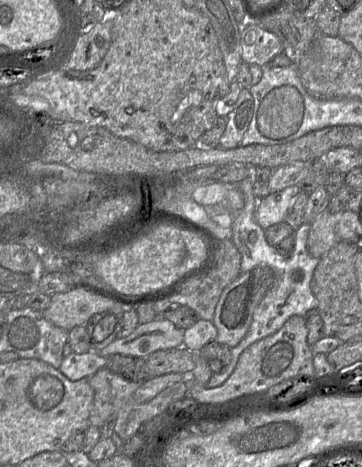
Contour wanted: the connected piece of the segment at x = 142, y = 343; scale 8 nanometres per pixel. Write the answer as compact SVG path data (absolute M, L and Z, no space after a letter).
M156 317L148 323L139 323L130 335L114 340L97 353L102 357L114 354L147 357L158 350L182 347L183 340L184 330L164 317Z

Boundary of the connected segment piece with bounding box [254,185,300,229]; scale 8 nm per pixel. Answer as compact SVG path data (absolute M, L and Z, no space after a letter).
M294 185L259 199L254 212L256 222L263 229L283 222L291 202L299 192L299 187Z

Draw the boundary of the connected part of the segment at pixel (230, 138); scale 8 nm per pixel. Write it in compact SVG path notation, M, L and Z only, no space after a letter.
M243 88L234 109L227 115L227 125L220 138L219 147L233 149L240 146L240 142L249 128L253 111L253 96L249 88Z

